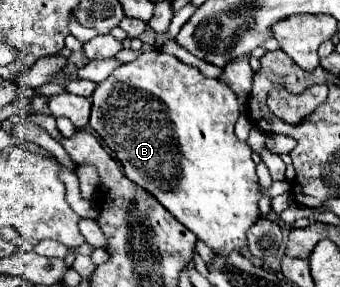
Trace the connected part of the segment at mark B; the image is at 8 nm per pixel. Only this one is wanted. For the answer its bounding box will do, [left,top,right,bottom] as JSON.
[89,52,291,254]

